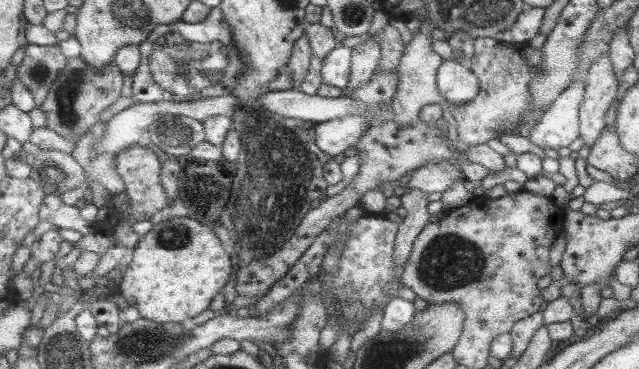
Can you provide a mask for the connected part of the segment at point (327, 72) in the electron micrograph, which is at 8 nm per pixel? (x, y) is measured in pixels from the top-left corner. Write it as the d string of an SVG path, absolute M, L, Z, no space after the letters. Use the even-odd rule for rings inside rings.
M353 47L333 49L322 61L322 83L340 89L347 89L351 83Z

